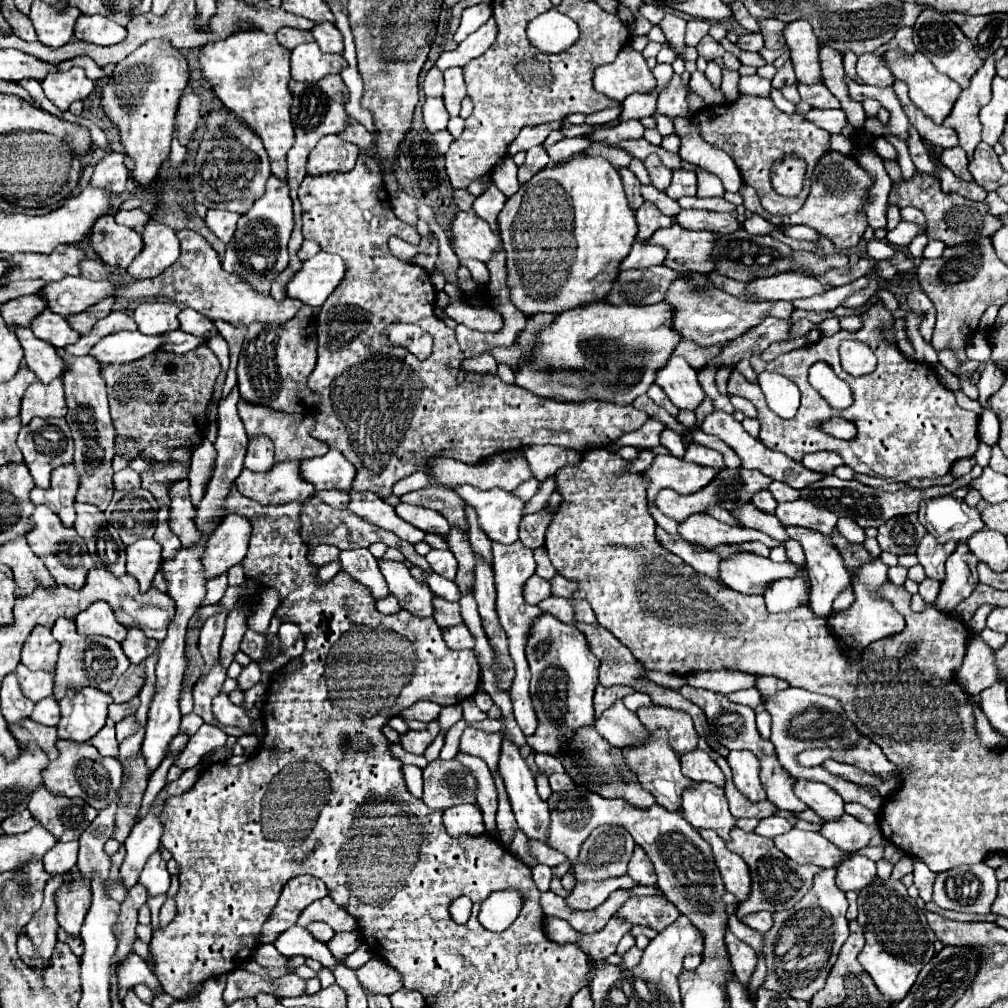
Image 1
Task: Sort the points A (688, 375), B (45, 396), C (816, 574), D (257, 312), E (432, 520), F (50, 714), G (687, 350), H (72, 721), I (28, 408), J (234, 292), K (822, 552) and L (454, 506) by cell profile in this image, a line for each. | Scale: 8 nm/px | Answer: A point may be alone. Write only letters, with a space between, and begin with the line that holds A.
A
B I
C K
D J
E
F
G
H
L

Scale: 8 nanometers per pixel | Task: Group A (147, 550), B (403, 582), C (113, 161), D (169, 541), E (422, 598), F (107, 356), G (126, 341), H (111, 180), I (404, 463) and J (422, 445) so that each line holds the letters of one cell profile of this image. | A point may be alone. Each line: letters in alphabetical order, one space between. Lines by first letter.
A
B E
C H
D
F G
I J

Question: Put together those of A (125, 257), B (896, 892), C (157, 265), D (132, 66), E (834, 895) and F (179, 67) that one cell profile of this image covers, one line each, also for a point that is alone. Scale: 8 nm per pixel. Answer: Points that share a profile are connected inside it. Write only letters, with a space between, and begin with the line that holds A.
A
B
C
D F
E

